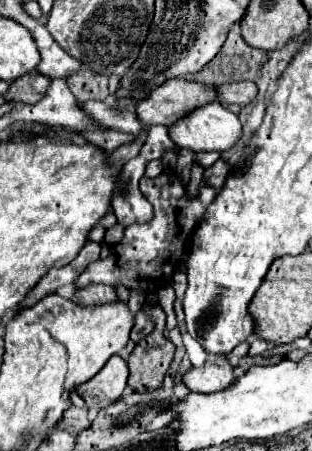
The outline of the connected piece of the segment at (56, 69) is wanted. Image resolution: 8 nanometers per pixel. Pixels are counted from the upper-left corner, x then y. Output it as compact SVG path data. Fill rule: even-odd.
M37 26L37 46L39 46L39 52L43 56L43 60L39 62L39 72L49 76L49 78L61 78L61 80L67 80L69 76L73 76L75 72L81 70L81 62L75 60L73 56L69 56L67 52L63 52L63 48L59 44L51 44L47 46L47 36L45 34L47 28L45 26ZM43 32L43 36L41 36Z

